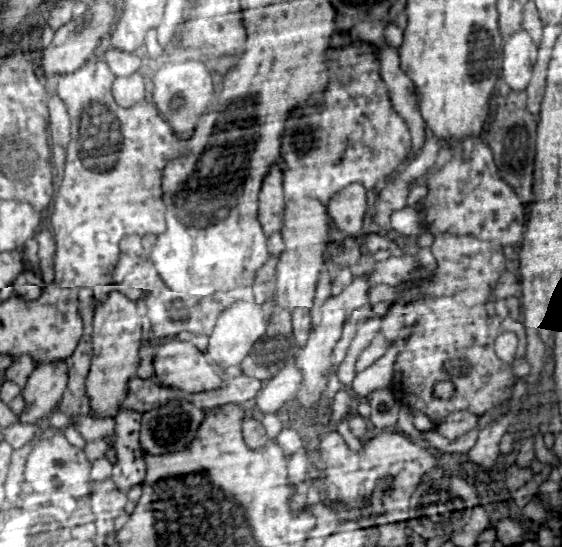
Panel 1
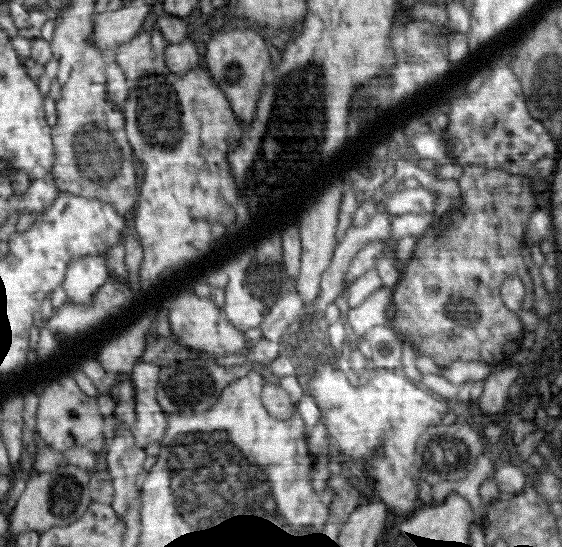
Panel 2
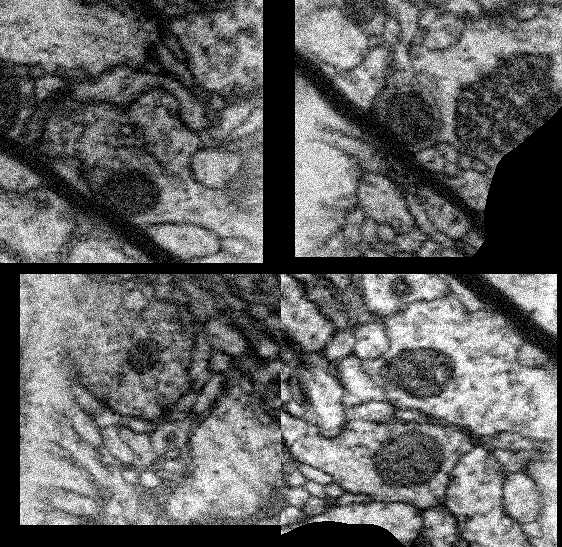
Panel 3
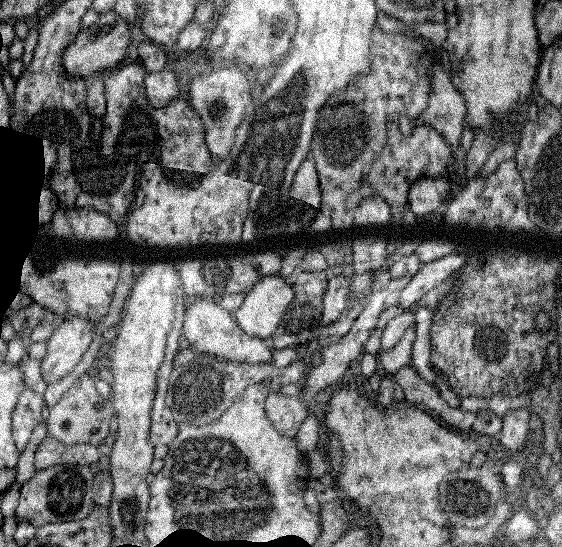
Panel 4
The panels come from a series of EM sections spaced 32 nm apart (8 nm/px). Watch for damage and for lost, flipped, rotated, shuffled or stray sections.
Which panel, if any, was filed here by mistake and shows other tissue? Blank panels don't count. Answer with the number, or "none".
none

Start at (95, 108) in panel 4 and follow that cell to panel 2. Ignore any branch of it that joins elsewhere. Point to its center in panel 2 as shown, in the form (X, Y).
(116, 89)

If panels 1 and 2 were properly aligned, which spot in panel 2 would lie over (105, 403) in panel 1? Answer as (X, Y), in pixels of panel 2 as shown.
(118, 351)

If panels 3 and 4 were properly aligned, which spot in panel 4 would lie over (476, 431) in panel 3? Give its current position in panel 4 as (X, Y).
(130, 223)

